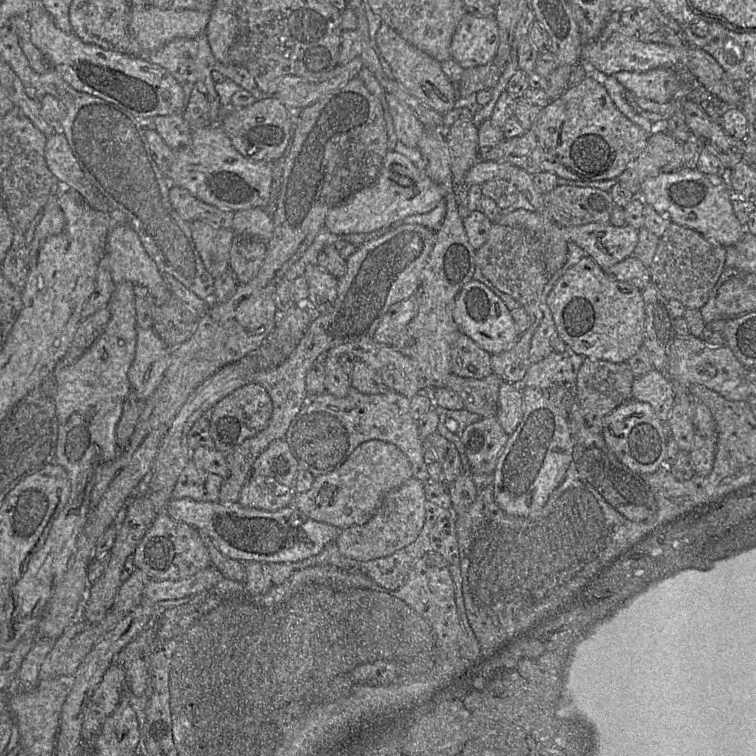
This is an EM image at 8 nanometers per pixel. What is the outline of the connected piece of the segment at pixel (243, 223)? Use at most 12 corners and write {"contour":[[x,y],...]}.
{"contour":[[260,207],[236,211],[235,234],[268,241],[273,219]]}

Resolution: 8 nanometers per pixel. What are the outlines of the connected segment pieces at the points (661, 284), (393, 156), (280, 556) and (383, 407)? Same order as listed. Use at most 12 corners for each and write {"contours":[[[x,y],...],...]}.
{"contours":[[[671,222],[649,267],[667,300],[700,310],[726,247]],[[388,150],[376,179],[333,207],[333,234],[427,213],[444,189]],[[169,499],[242,563],[296,562],[339,535],[292,504]],[[393,390],[307,396],[284,439],[300,470],[338,468],[363,442],[408,458],[426,501],[432,481],[410,398]]]}

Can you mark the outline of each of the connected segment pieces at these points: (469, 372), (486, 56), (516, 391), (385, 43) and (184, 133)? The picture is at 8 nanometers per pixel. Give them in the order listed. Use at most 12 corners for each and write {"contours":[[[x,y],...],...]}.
{"contours":[[[460,333],[450,371],[483,379],[493,373],[492,355]],[[466,13],[452,37],[462,68],[493,61],[494,17]],[[503,382],[496,416],[508,435],[523,414],[523,390]],[[384,22],[376,42],[393,78],[442,115],[457,84]],[[182,112],[155,116],[151,124],[173,151],[193,130]]]}

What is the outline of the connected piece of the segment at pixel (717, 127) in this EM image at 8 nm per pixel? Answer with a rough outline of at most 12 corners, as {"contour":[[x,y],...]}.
{"contour":[[691,99],[683,113],[692,137],[727,170],[743,161],[745,140],[727,134]]}

